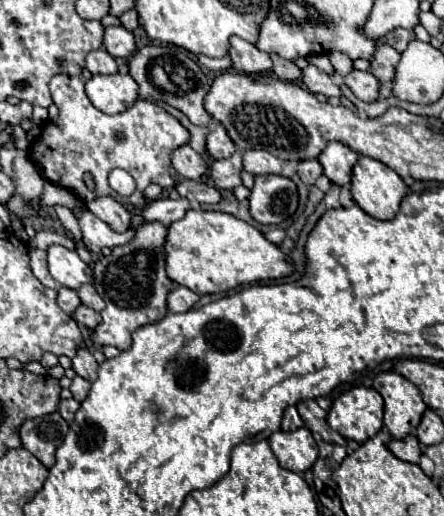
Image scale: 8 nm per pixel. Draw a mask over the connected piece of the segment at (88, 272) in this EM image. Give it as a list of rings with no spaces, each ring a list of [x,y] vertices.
[[[62,245],[48,247],[48,271],[60,285],[68,289],[78,289],[80,285],[92,281],[92,269],[78,257],[76,251]]]

